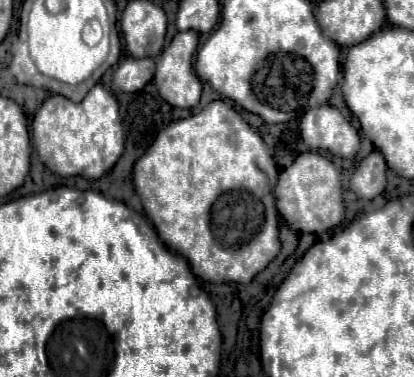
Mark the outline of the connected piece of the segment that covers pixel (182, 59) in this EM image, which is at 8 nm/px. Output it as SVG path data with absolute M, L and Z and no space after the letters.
M184 31L184 33L176 33L172 43L156 57L156 75L154 75L154 85L160 93L160 97L164 101L168 101L172 107L182 107L182 109L190 109L200 101L200 93L202 93L202 83L196 77L194 69L192 69L192 57L198 45L198 33L196 31Z

